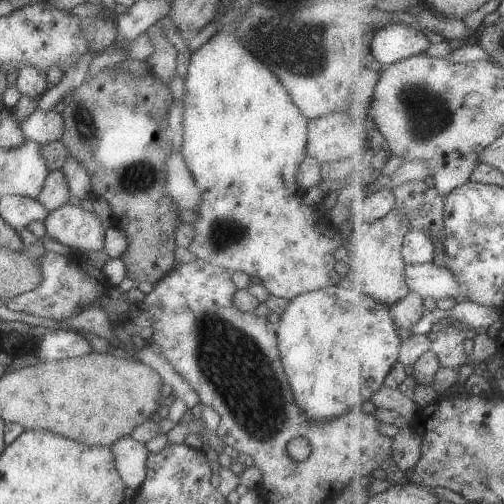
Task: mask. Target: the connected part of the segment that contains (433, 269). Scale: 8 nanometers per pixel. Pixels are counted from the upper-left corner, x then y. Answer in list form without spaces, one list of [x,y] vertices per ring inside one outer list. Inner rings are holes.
[[[433,261],[419,265],[408,264],[407,275],[411,289],[425,298],[454,298],[457,302],[466,300],[466,288],[462,288],[456,273],[448,265],[437,266]]]

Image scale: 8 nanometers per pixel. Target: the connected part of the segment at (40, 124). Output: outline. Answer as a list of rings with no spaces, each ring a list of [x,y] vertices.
[[[36,109],[34,114],[19,124],[20,130],[27,139],[39,145],[61,140],[65,131],[64,117],[55,110]]]

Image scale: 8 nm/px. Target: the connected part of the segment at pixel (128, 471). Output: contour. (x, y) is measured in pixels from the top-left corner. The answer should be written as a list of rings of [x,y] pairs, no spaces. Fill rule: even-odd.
[[[131,436],[118,439],[111,449],[122,480],[127,487],[138,489],[146,478],[147,458],[151,452]]]

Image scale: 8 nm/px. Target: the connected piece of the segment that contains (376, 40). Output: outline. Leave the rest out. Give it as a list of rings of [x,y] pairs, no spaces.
[[[394,25],[380,29],[372,33],[371,40],[377,66],[380,67],[428,52],[432,48],[432,40],[422,29],[410,25]]]

